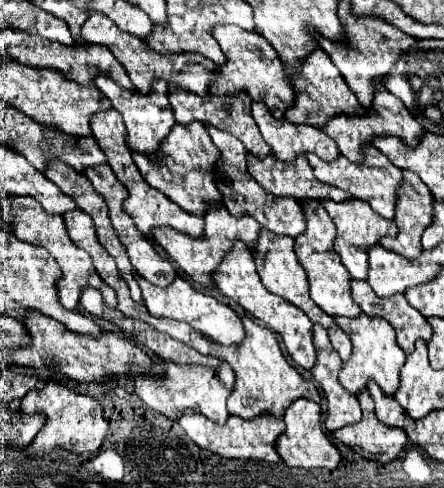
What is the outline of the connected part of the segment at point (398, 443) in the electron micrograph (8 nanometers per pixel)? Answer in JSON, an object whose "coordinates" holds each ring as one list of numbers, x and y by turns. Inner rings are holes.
{"coordinates":[[369,391,357,397,363,409,363,419,355,425,345,425,333,431,333,437,351,447,355,453,363,455,365,459,373,459,379,463,395,461,407,445,405,431,397,427,381,425,373,411,373,399]]}

